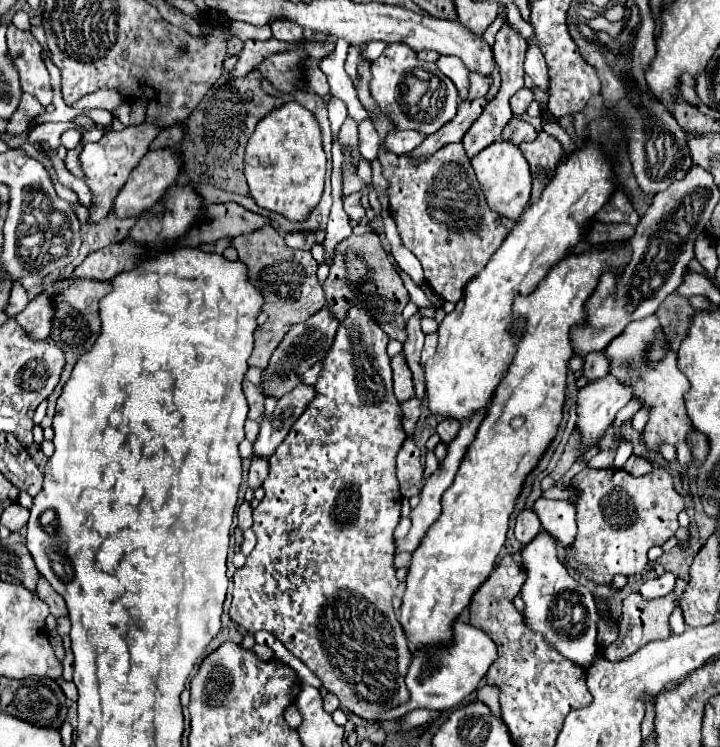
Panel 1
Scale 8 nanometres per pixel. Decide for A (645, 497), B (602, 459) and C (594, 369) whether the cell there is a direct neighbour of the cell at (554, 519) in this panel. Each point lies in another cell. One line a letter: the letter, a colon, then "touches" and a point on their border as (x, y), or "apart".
A: touches (576, 526)
B: apart
C: apart

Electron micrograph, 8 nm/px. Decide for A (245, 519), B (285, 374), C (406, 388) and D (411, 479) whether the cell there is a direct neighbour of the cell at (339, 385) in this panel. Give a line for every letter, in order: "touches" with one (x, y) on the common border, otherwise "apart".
A: touches (252, 518)
B: touches (332, 341)
C: touches (391, 381)
D: touches (395, 468)

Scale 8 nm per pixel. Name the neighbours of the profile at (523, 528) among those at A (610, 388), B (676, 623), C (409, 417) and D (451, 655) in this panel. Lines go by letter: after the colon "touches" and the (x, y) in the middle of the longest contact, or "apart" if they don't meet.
A: apart
B: apart
C: apart
D: apart

